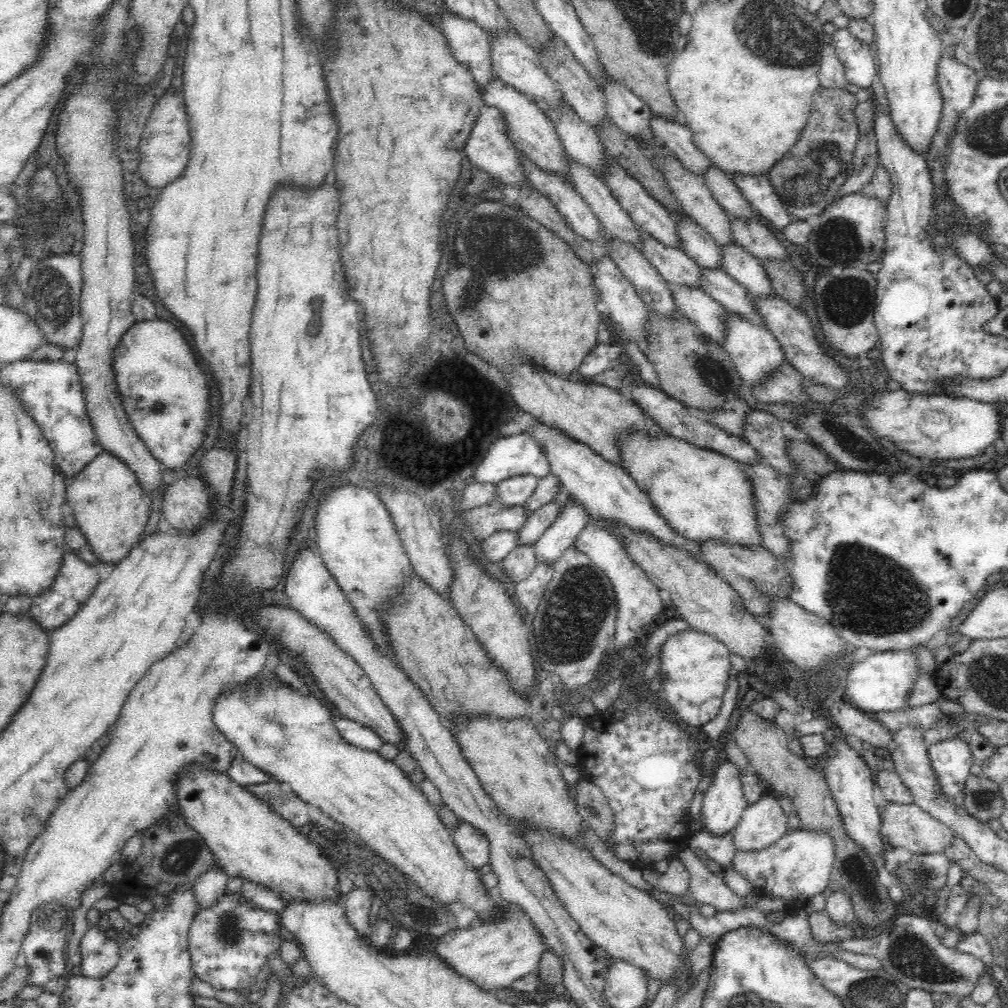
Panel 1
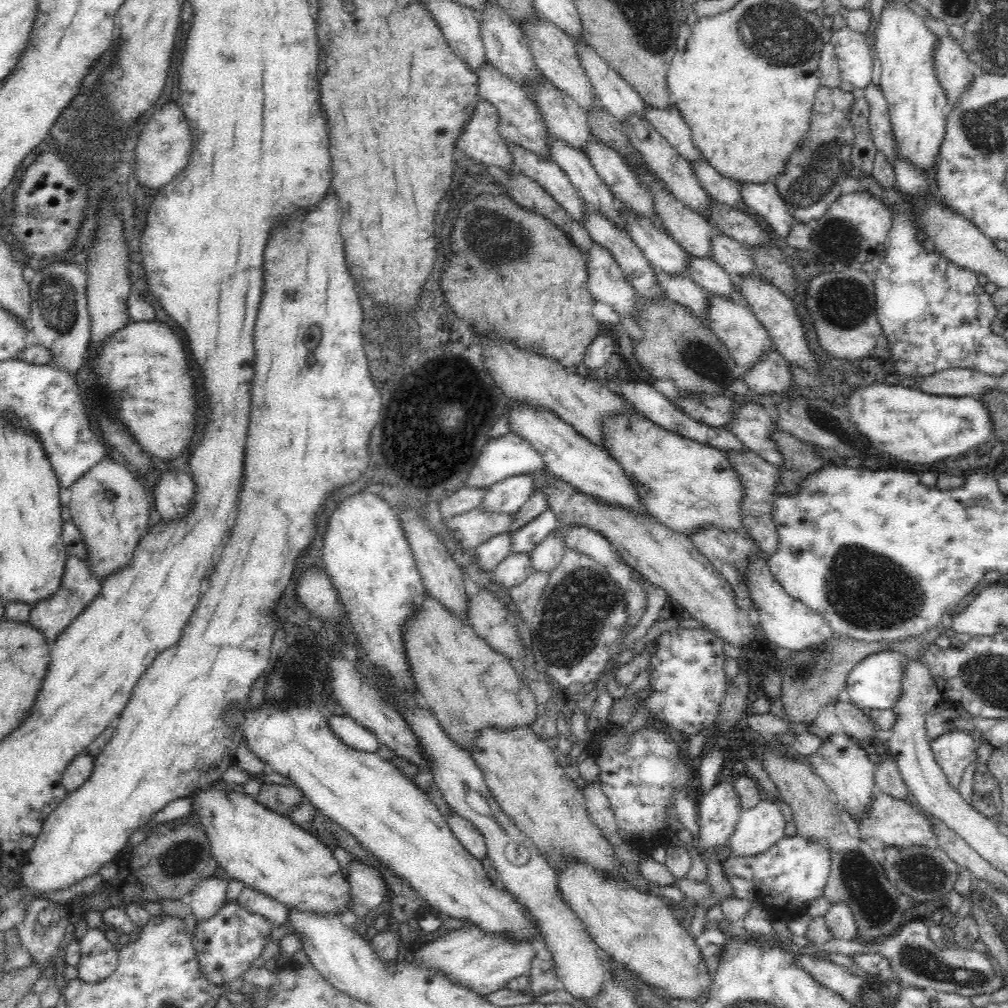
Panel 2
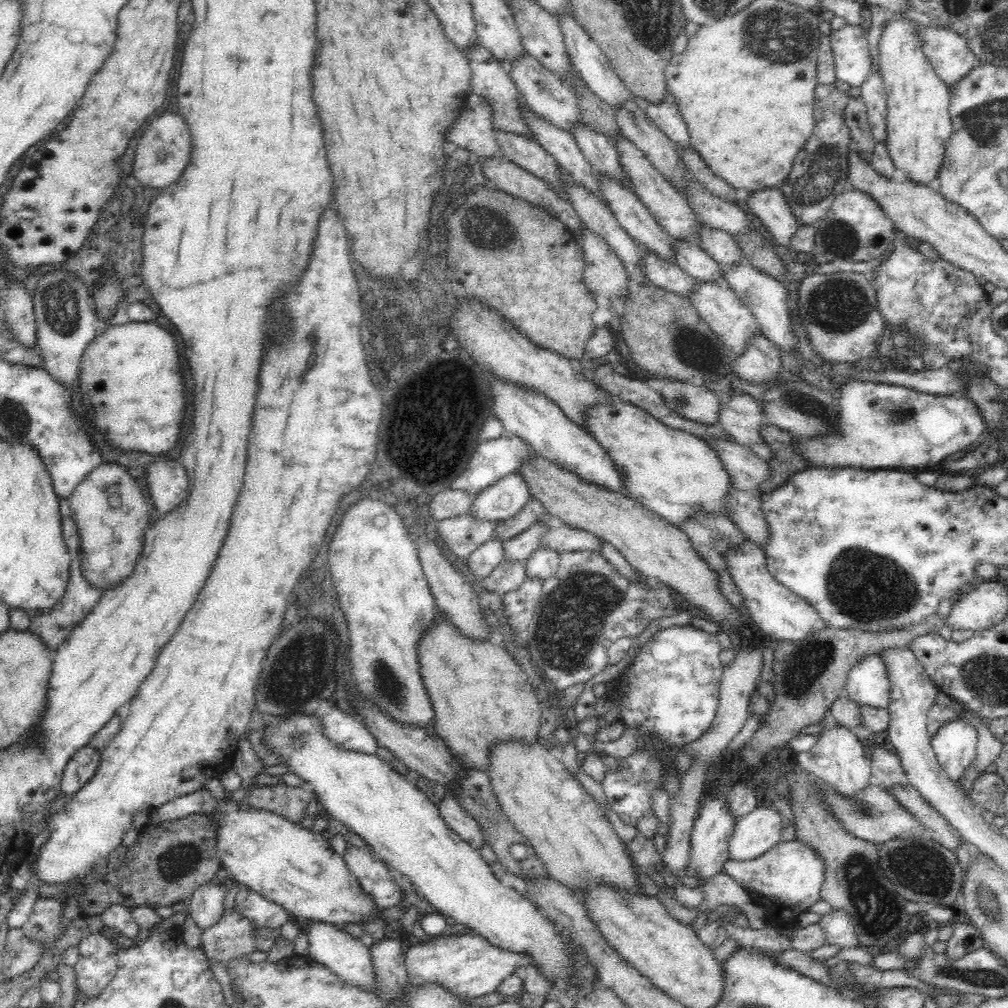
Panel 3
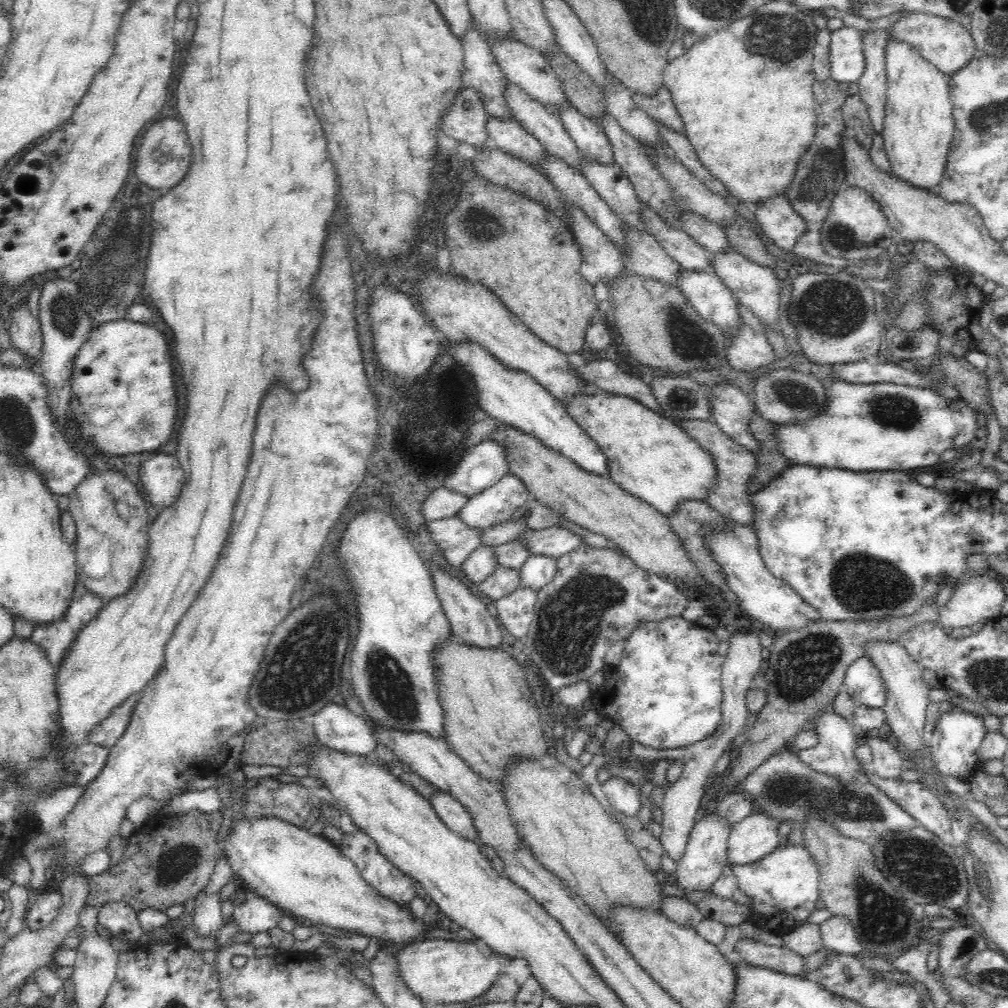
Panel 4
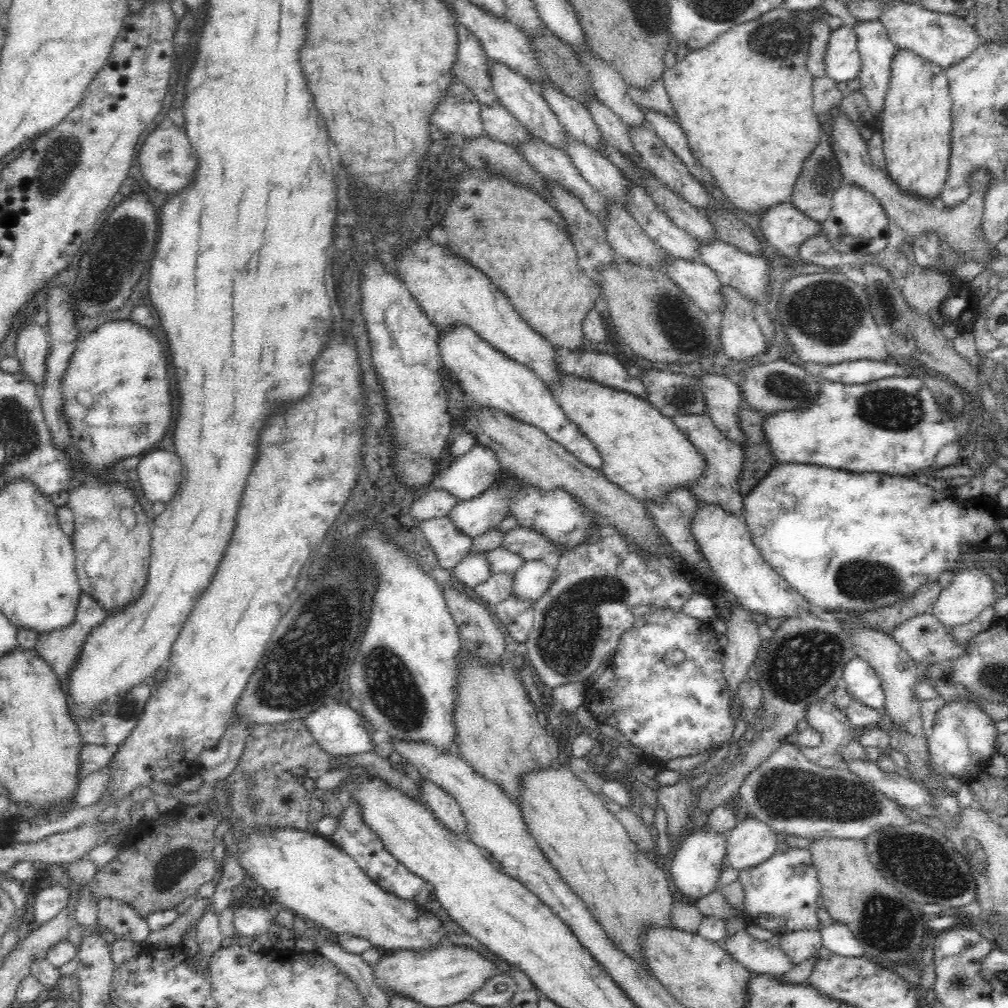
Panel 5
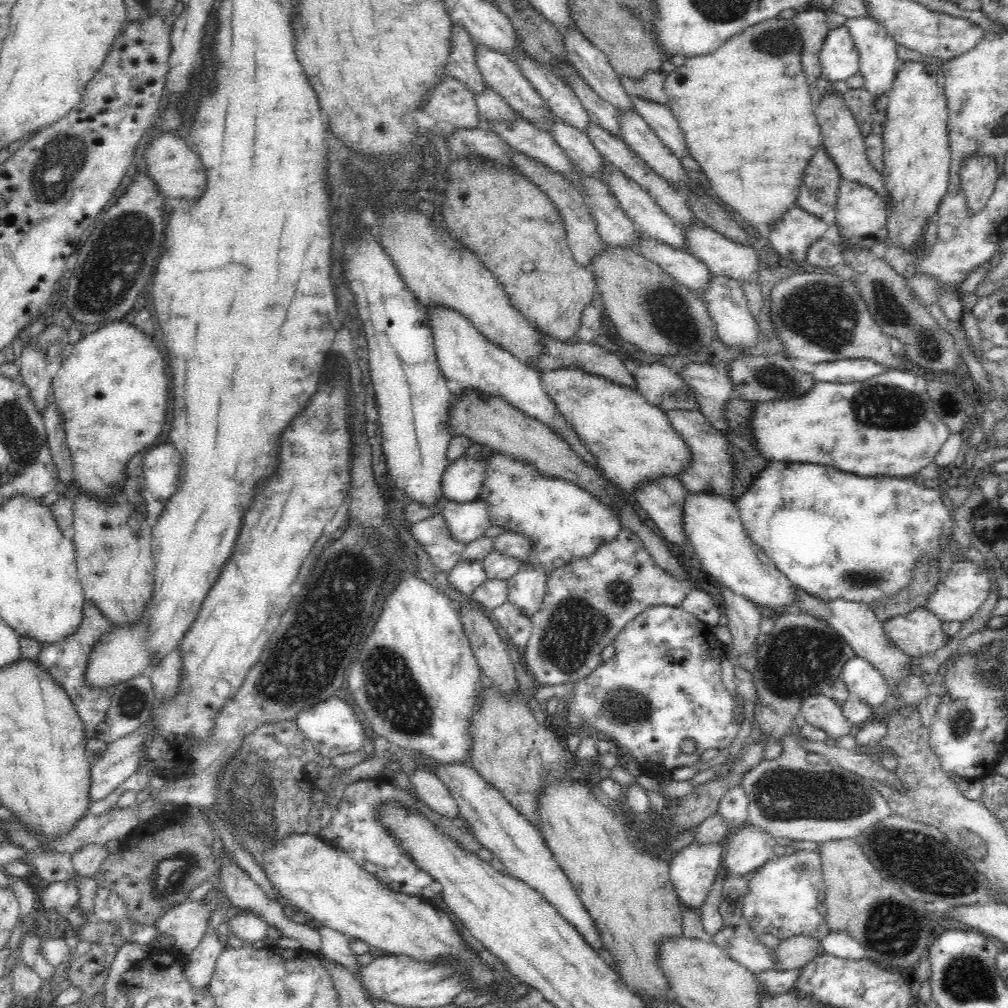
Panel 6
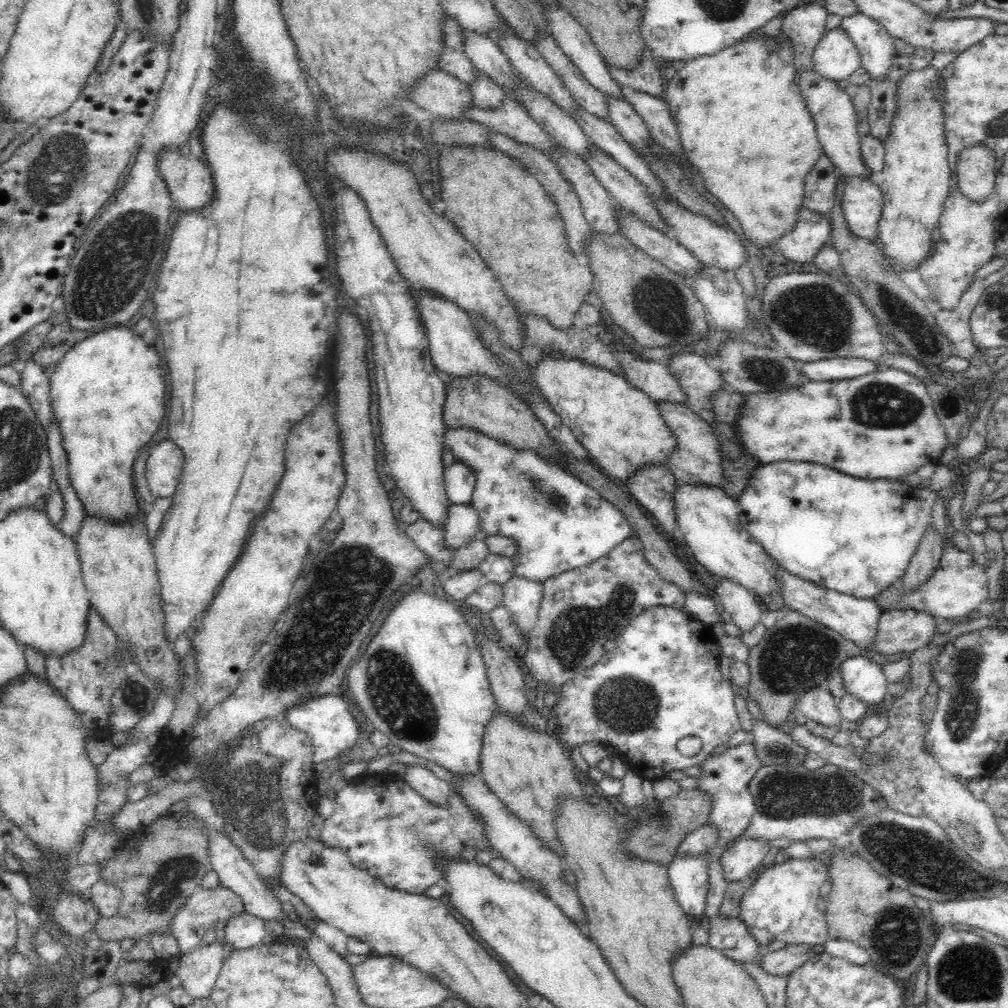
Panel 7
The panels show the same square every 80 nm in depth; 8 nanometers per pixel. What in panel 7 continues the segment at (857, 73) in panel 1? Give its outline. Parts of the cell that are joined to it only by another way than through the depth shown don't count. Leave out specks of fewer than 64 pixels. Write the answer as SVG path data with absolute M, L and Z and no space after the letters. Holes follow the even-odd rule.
M841 27L827 30L814 50L814 69L832 81L847 79L860 67L859 51Z

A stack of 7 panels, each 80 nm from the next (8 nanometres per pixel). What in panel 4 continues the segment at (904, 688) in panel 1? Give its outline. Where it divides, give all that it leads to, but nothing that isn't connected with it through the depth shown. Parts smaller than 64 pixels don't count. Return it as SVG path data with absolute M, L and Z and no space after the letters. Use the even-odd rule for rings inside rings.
M870 657L858 658L846 670L843 689L860 705L870 708L883 708L885 705L884 681Z

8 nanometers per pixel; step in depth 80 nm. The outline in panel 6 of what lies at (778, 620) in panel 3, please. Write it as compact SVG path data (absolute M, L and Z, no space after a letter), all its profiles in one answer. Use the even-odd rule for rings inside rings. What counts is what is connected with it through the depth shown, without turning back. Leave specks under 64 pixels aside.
M688 493L684 505L684 531L711 580L744 596L762 610L782 613L788 606L798 604L798 593L788 578L746 533L737 503L732 499L712 493Z

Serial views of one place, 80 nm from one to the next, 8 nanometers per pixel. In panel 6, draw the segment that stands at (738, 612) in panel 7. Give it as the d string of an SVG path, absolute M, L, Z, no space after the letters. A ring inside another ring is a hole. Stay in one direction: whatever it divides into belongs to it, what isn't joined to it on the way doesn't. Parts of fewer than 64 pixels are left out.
M722 587L722 590L724 613L728 619L727 628L732 637L731 645L726 648L725 658L729 659L734 669L738 670L740 668L738 656L756 652L759 646L756 639L759 635L761 609L726 587Z

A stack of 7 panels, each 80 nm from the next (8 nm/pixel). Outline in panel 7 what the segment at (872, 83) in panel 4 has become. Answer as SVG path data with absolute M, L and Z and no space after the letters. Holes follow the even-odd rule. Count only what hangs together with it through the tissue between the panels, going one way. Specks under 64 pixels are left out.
M862 13L843 17L840 27L859 51L860 68L870 75L870 80L884 82L890 78L896 54L895 40L888 35L888 31Z

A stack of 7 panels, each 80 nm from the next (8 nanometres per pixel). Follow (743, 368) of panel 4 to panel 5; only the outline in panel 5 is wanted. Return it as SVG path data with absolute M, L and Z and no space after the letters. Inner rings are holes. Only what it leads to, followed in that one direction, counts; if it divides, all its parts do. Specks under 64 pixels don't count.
M728 285L721 286L721 293L725 296L725 309L717 322L721 327L723 354L736 362L748 362L766 353L768 343L760 331L750 301Z

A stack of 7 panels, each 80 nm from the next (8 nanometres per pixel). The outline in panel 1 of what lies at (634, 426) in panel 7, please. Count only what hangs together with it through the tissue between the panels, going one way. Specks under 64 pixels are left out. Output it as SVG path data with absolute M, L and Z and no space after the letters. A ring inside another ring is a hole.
M640 431L622 435L619 438L619 451L625 471L634 478L642 492L650 497L658 513L678 535L698 542L764 548L762 535L758 529L752 483L741 465L734 459L714 449L696 447L672 435L650 437L642 435Z

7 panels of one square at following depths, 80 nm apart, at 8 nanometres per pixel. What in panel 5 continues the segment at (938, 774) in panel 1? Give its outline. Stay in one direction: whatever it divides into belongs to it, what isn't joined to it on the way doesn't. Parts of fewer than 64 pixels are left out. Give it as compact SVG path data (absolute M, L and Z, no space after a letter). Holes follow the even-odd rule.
M946 703L936 715L933 732L927 741L932 756L931 766L940 774L957 778L976 778L986 770L994 754L994 740L998 732L994 721L973 703Z

